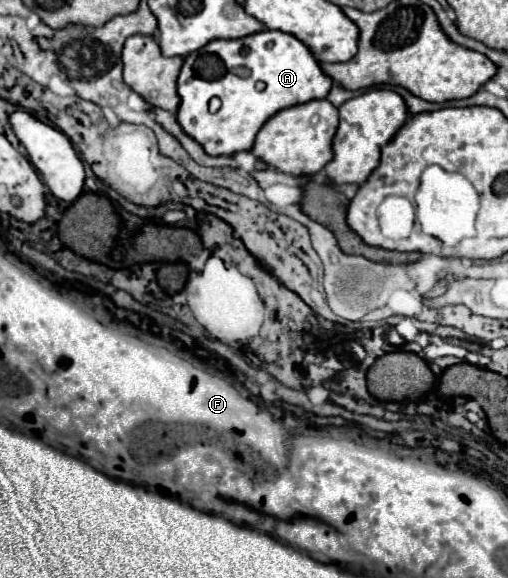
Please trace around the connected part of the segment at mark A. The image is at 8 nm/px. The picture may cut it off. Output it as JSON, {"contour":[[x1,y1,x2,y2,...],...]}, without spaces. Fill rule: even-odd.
{"contour":[[264,29,260,33,248,35,244,39,216,39,204,45,202,49,190,53,184,59,180,77,178,77,178,95,182,99,178,107,178,121,182,129,196,139,208,155,234,155,240,151,250,151,256,139,256,133,260,127,280,109,294,107,300,103,308,103,312,99,326,99,332,89,332,79,322,73,320,63,316,57,290,33],[264,81,266,89,258,91,256,83],[212,97,218,97,222,101,222,107,218,113,208,111,208,103]]}

